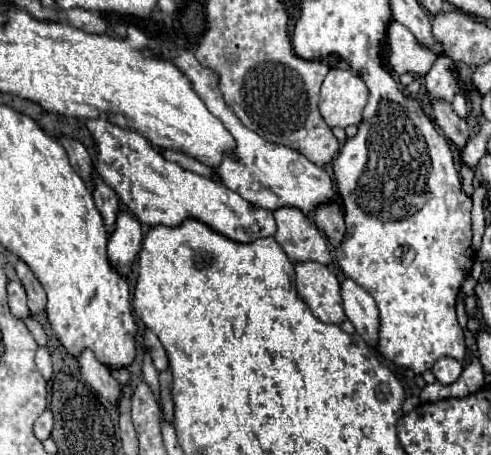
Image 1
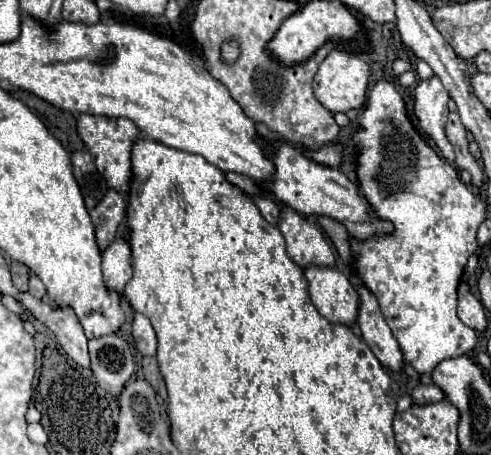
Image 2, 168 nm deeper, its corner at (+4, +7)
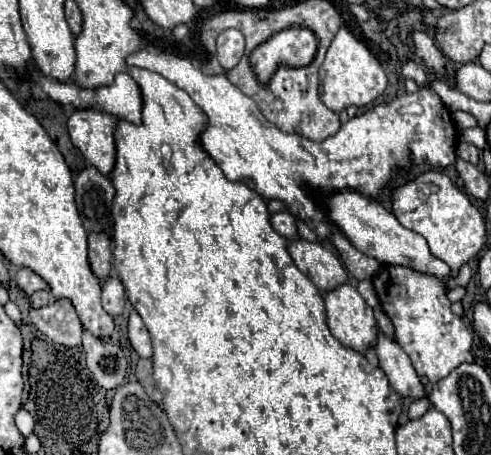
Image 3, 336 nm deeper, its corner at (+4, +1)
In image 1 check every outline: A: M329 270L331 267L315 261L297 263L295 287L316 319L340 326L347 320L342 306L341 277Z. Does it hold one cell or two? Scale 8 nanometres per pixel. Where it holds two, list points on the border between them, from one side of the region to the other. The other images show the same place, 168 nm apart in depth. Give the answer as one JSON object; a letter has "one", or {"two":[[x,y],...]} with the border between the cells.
{"A":"one"}

